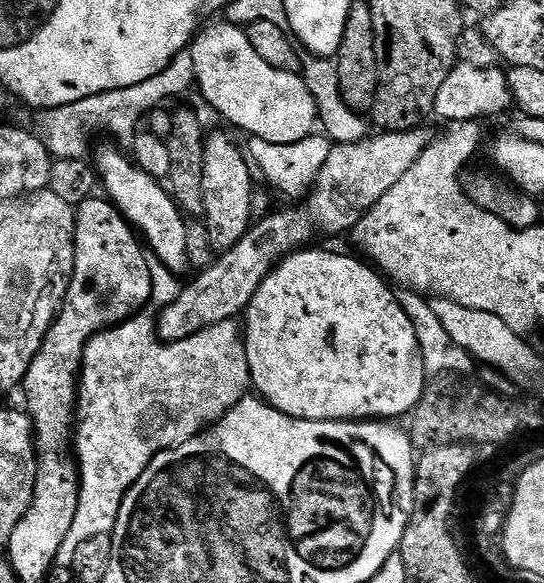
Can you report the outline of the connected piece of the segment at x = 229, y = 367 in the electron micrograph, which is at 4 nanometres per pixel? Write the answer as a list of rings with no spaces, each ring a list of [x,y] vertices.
[[[140,312],[114,328],[100,330],[87,342],[81,371],[81,390],[87,393],[87,403],[82,403],[81,421],[73,434],[73,454],[79,468],[77,516],[73,516],[73,528],[69,528],[69,536],[57,552],[55,566],[70,567],[77,544],[115,529],[123,498],[137,484],[141,472],[149,468],[153,456],[196,438],[208,426],[220,422],[252,389],[245,334],[238,321],[222,322],[180,342],[164,344],[156,337],[156,315],[147,313]]]

